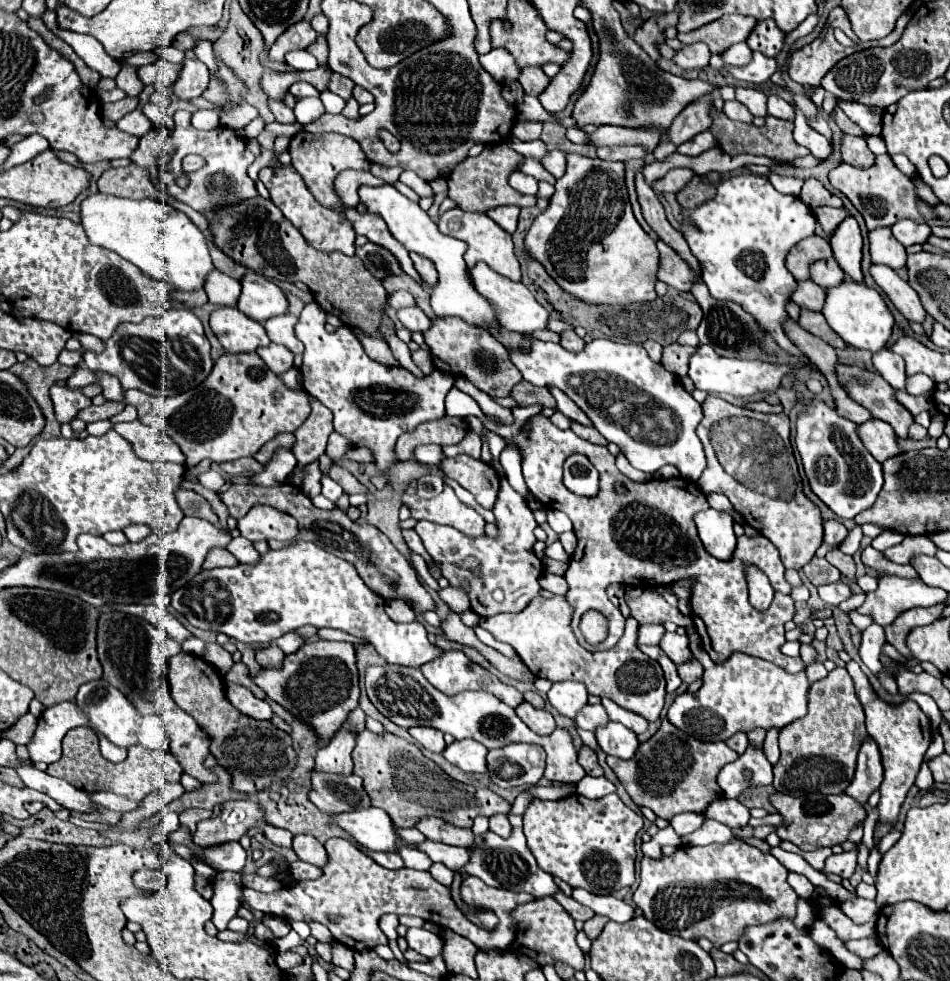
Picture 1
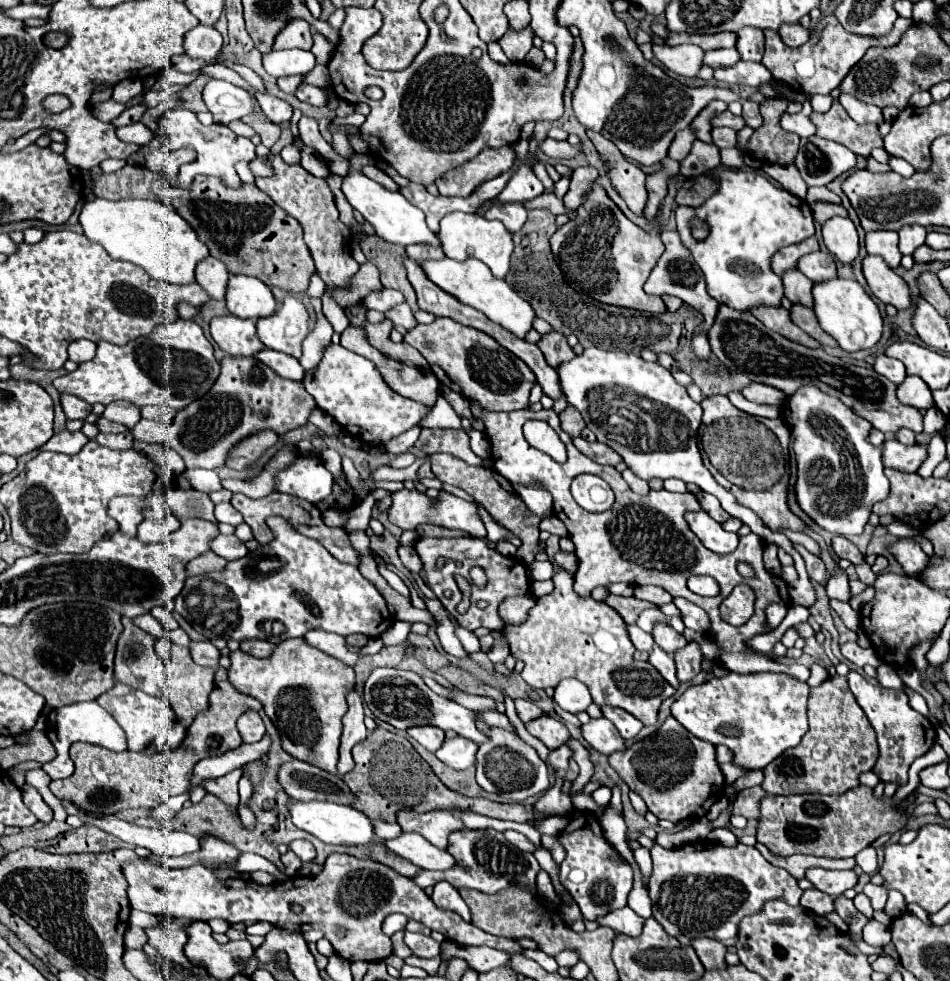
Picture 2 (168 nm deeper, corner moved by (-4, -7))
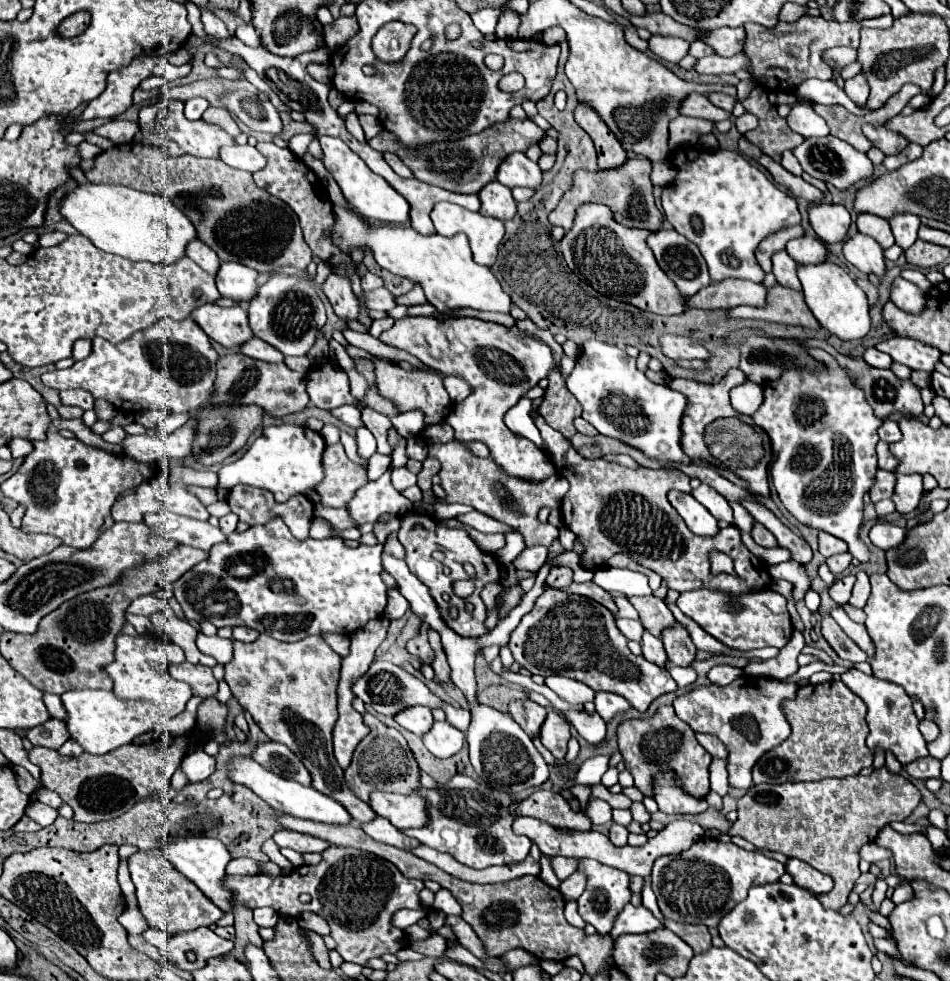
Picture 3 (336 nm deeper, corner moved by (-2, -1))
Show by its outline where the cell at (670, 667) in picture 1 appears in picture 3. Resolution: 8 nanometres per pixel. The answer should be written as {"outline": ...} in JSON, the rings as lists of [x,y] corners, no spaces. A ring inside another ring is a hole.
{"outline":[[[644,632],[644,634],[642,634],[640,646],[642,646],[642,656],[644,656],[648,662],[654,662],[654,664],[658,664],[658,666],[664,666],[664,662],[668,660],[668,656],[666,656],[666,652],[664,652],[662,640],[656,638],[656,636],[652,636],[650,632]]]}

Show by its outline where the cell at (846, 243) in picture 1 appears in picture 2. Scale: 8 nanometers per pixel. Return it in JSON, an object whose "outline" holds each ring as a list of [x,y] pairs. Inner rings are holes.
{"outline":[[[832,218],[822,226],[826,248],[842,262],[852,264],[860,252],[860,240],[856,226],[850,218]]]}

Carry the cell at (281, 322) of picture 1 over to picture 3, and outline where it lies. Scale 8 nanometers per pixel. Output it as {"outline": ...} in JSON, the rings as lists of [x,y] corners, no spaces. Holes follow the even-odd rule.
{"outline":[[[272,274],[248,302],[248,322],[256,338],[278,348],[284,356],[304,356],[312,348],[318,330],[326,324],[326,310],[314,282]]]}

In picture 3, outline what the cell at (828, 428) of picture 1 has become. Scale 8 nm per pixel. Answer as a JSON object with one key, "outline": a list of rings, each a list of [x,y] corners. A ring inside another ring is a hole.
{"outline":[[[808,348],[806,352],[824,366],[822,372],[810,372],[806,368],[790,368],[784,370],[780,378],[768,380],[762,384],[764,402],[752,414],[756,426],[760,426],[772,444],[774,462],[770,464],[770,478],[778,492],[780,502],[784,508],[800,522],[810,528],[828,532],[840,540],[844,540],[850,548],[850,554],[858,562],[868,562],[870,552],[866,544],[858,538],[858,530],[862,526],[862,508],[864,508],[864,494],[874,484],[876,468],[876,444],[878,444],[878,428],[884,420],[880,420],[874,410],[870,408],[862,388],[858,388],[846,370],[836,362],[834,356],[820,348]]]}

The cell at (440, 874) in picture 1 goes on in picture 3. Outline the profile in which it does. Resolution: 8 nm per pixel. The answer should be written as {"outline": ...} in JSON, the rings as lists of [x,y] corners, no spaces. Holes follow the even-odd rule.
{"outline":[[[444,888],[440,892],[436,892],[434,908],[442,910],[446,914],[460,914],[462,912],[462,906],[458,904],[458,900],[454,900],[454,896],[450,896],[450,892],[446,892]]]}

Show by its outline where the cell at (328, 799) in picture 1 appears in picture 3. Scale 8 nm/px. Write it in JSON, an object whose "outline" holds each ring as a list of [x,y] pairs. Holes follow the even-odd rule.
{"outline":[[[262,742],[252,750],[252,758],[258,760],[264,768],[278,772],[280,776],[290,776],[292,780],[310,786],[310,772],[302,766],[302,762],[282,744],[278,742]]]}

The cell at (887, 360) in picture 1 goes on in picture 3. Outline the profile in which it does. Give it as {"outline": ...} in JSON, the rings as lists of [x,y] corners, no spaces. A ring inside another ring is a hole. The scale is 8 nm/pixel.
{"outline":[[[866,348],[864,354],[862,354],[862,358],[864,358],[870,366],[874,366],[874,368],[890,368],[890,364],[892,364],[890,356],[878,352],[876,348]]]}

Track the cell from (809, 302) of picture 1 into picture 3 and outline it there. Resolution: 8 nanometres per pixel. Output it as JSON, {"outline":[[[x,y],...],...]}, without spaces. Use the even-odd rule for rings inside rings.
{"outline":[[[776,252],[772,256],[772,272],[778,280],[778,284],[786,286],[786,288],[794,288],[800,290],[800,280],[796,274],[796,262],[788,256],[788,252]]]}

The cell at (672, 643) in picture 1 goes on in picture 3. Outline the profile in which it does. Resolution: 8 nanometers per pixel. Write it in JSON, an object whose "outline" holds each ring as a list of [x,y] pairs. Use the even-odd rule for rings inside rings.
{"outline":[[[628,596],[628,600],[638,610],[642,626],[654,636],[660,636],[660,632],[662,632],[662,628],[666,628],[666,624],[676,622],[672,612],[664,604],[664,600],[660,600],[656,596]]]}

